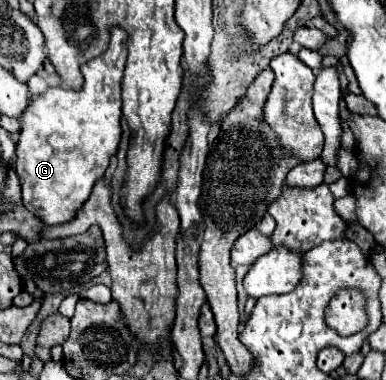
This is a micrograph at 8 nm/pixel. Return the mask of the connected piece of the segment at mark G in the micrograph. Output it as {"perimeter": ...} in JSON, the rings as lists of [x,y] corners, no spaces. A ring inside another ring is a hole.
{"perimeter":[[[114,28],[110,48],[102,56],[82,66],[84,88],[80,92],[68,88],[50,88],[46,94],[38,96],[24,110],[20,118],[22,130],[20,130],[20,140],[16,144],[16,174],[22,186],[22,202],[46,226],[70,222],[78,214],[82,202],[86,202],[86,198],[90,196],[94,182],[98,182],[98,178],[104,178],[110,158],[118,150],[122,135],[120,84],[122,84],[126,54],[128,54],[126,32],[122,28]]]}

